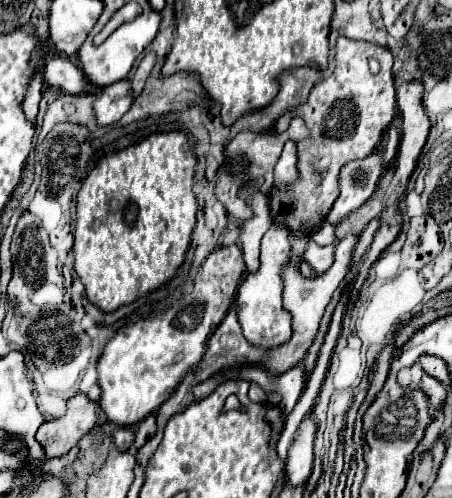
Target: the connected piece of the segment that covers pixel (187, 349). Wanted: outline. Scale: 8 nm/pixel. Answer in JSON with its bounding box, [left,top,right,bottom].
[97,247,247,427]

